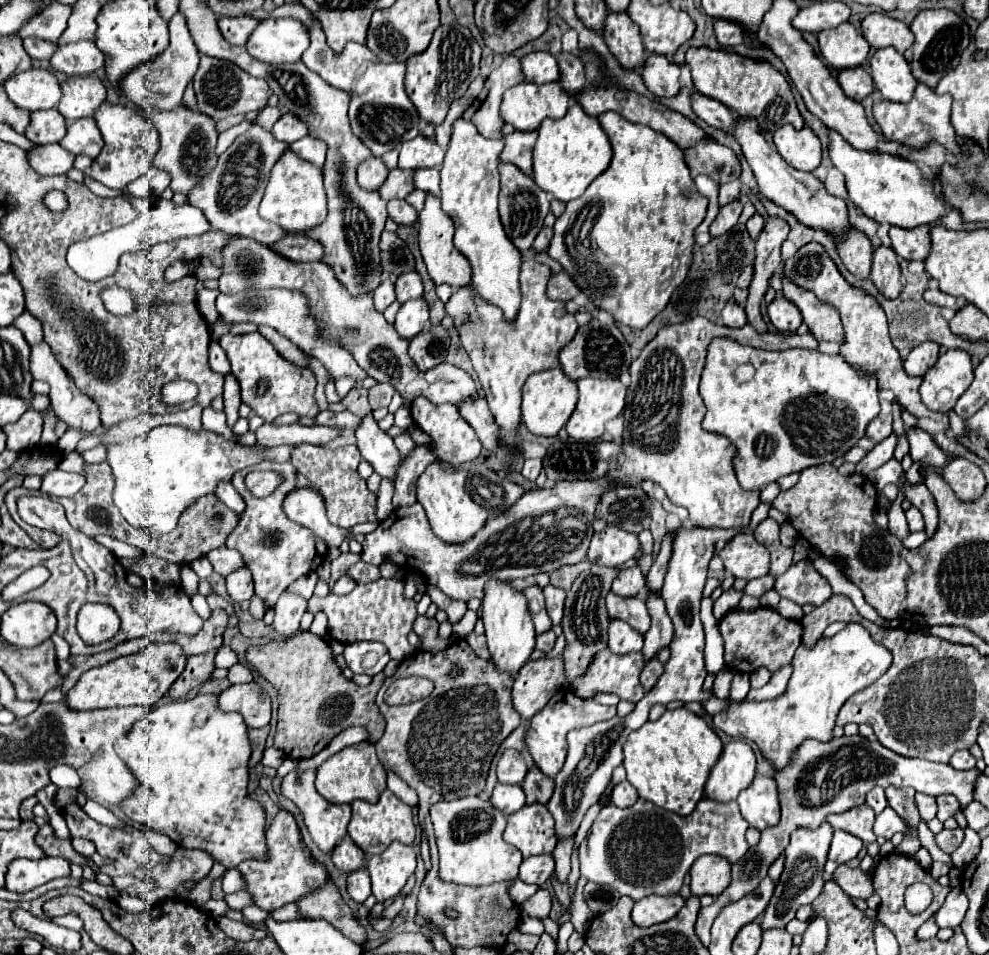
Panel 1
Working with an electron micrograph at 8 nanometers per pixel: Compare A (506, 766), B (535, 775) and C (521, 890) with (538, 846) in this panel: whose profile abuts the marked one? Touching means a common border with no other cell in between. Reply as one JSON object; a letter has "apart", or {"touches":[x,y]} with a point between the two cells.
{"A":"apart","B":{"touches":[536,802]},"C":"apart"}

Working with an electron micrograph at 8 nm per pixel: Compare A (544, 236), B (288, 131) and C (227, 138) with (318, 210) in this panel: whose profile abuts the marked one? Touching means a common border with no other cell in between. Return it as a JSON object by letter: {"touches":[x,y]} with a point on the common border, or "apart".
{"A":"apart","B":{"touches":[298,139]},"C":"apart"}

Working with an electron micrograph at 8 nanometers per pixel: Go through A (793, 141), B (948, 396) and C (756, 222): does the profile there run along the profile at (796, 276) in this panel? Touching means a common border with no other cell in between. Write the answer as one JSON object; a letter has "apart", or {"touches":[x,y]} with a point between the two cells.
{"A":"apart","B":{"touches":[920,395]},"C":"apart"}

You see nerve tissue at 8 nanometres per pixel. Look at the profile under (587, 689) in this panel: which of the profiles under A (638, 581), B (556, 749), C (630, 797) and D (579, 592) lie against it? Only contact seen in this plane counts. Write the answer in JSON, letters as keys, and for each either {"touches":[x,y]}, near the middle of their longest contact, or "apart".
{"A":"apart","B":{"touches":[576,693]},"C":"apart","D":{"touches":[589,666]}}

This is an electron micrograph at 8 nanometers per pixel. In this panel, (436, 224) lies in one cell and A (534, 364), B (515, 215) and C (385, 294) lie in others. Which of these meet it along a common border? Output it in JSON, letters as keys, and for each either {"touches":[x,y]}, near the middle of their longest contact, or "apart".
{"A":{"touches":[462,285]},"B":"apart","C":"apart"}

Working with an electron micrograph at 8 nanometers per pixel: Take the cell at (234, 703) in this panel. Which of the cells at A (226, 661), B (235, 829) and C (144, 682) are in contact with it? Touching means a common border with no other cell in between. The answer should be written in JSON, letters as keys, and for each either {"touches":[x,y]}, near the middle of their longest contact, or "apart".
{"A":"apart","B":{"touches":[230,712]},"C":"apart"}

